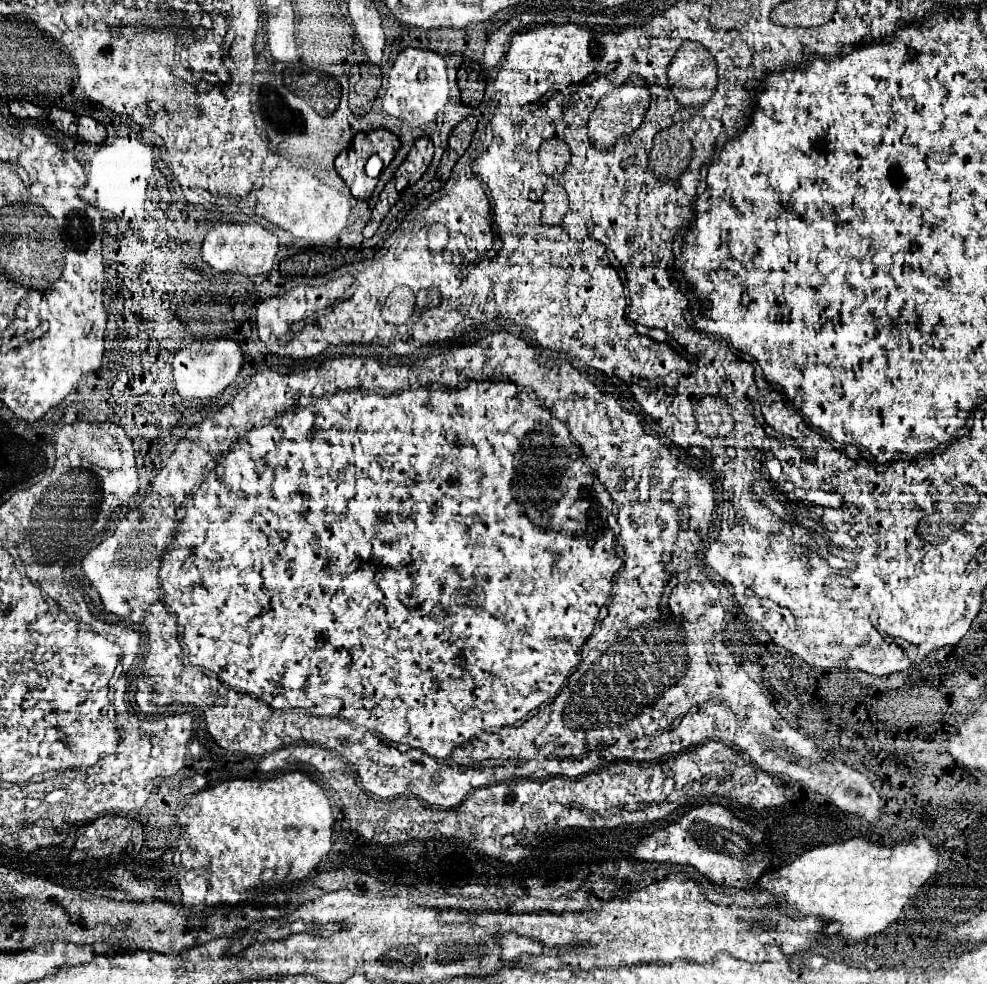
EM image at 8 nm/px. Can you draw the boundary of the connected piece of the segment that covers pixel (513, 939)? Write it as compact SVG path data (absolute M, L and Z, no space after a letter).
M506 935L502 937L502 941L498 941L502 945L502 961L516 961L522 955L538 955L540 953L540 943L518 937L518 935Z

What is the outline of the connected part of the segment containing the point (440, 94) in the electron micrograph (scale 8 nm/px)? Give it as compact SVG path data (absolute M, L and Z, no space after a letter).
M404 49L390 71L388 79L388 99L384 99L384 111L396 119L410 123L412 127L432 121L444 105L448 103L448 79L446 79L446 61L442 55L424 49Z

